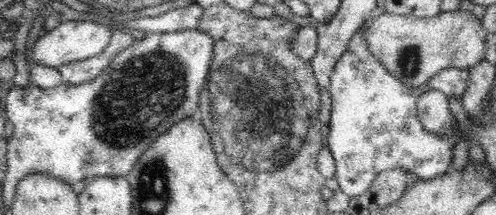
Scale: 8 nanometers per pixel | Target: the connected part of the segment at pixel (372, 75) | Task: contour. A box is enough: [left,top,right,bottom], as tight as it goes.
[327,26,469,198]

